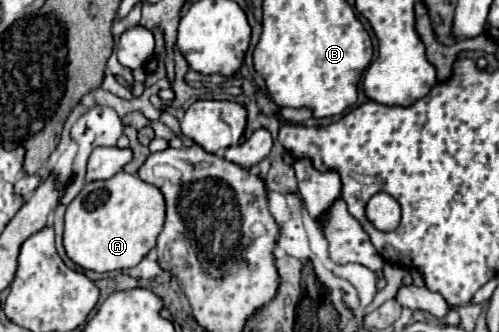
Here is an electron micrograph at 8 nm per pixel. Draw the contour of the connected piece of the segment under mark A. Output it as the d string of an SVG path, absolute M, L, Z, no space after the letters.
M120 170L108 180L88 182L68 204L64 218L64 248L72 262L84 270L112 272L136 266L162 232L166 202L162 192L134 174Z

